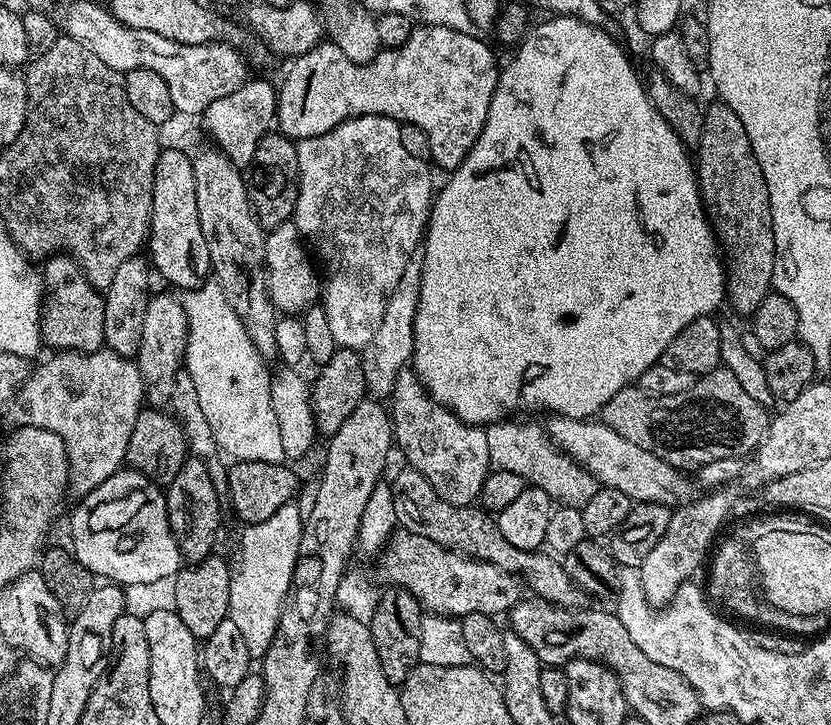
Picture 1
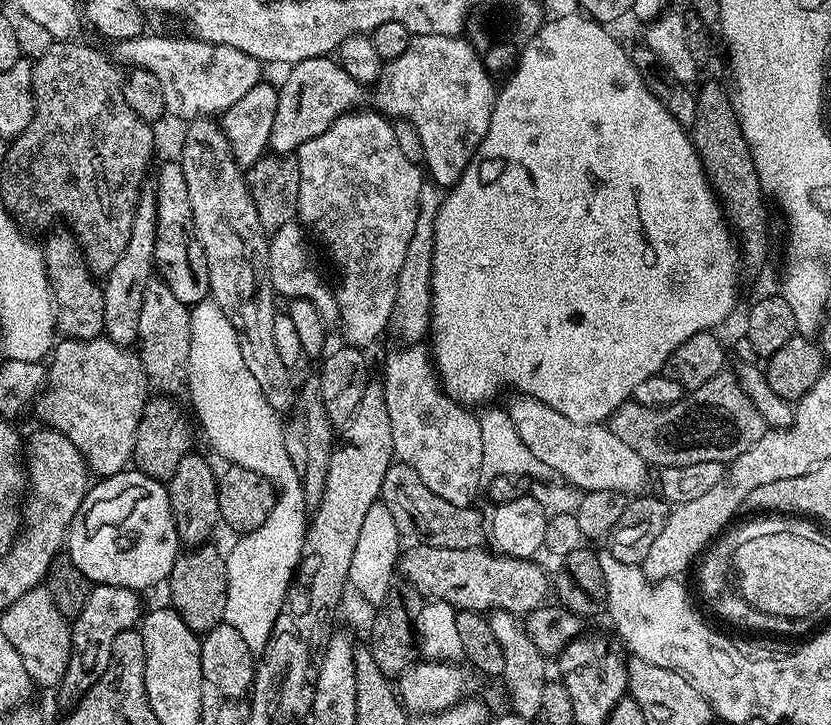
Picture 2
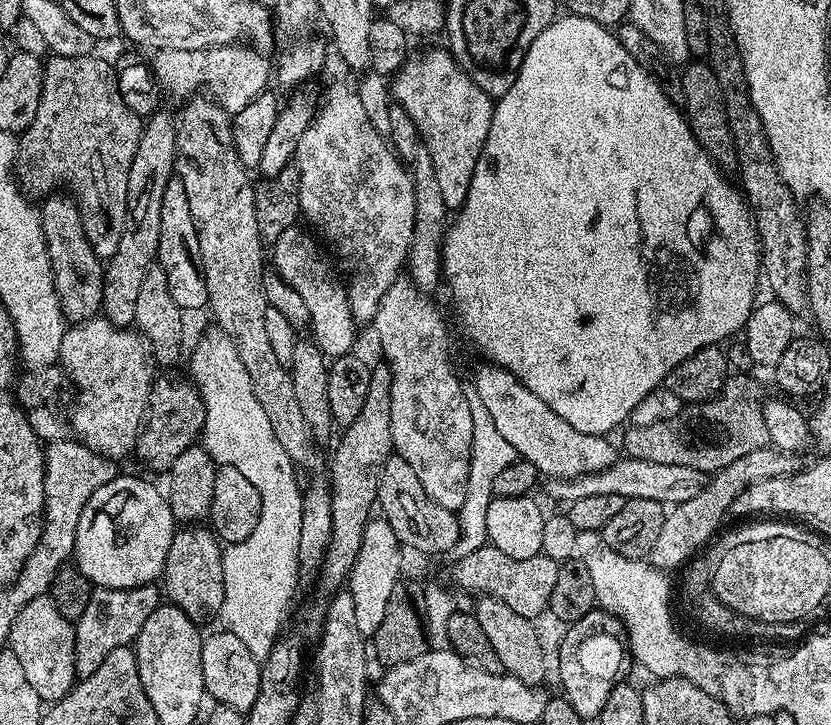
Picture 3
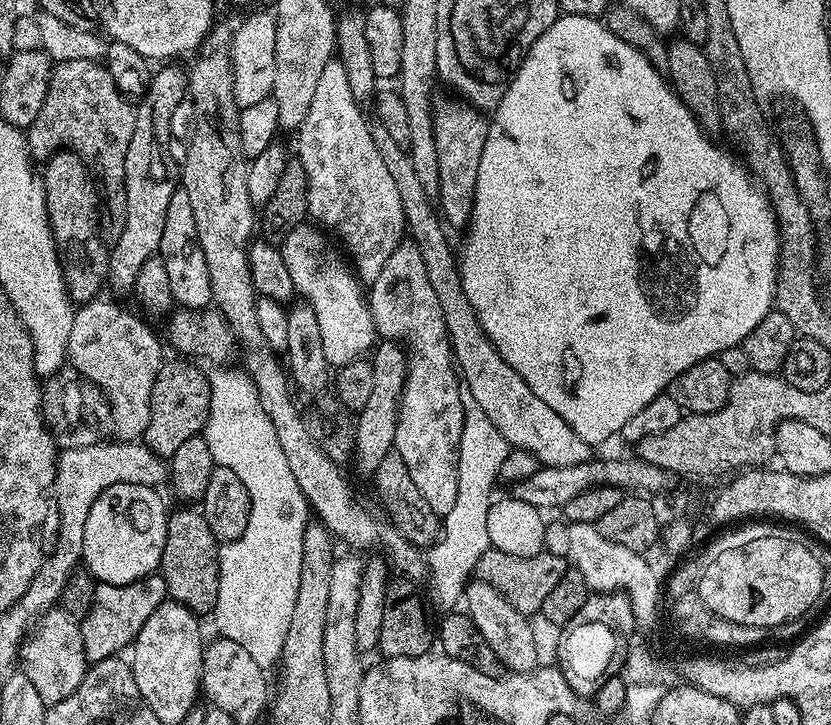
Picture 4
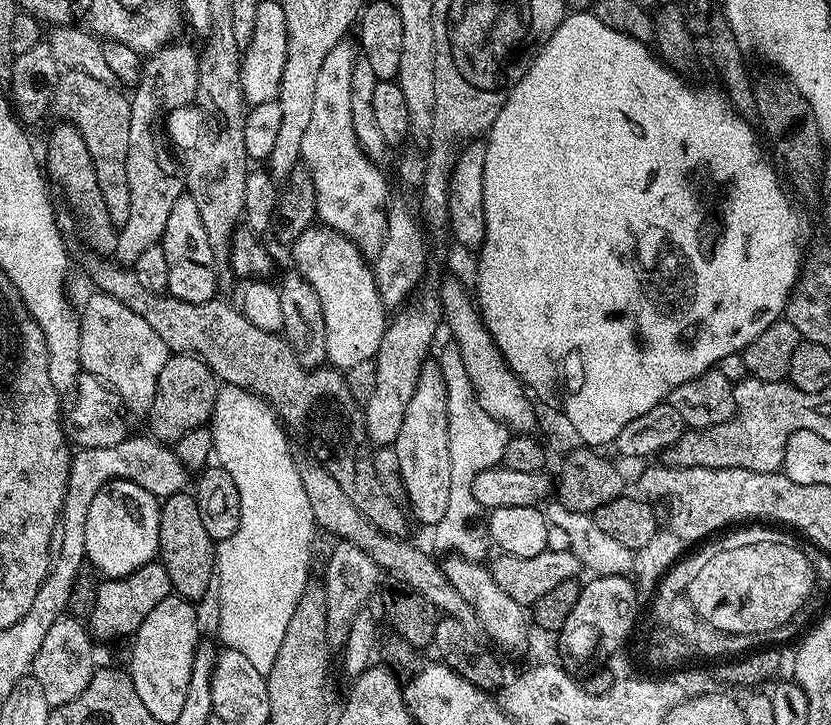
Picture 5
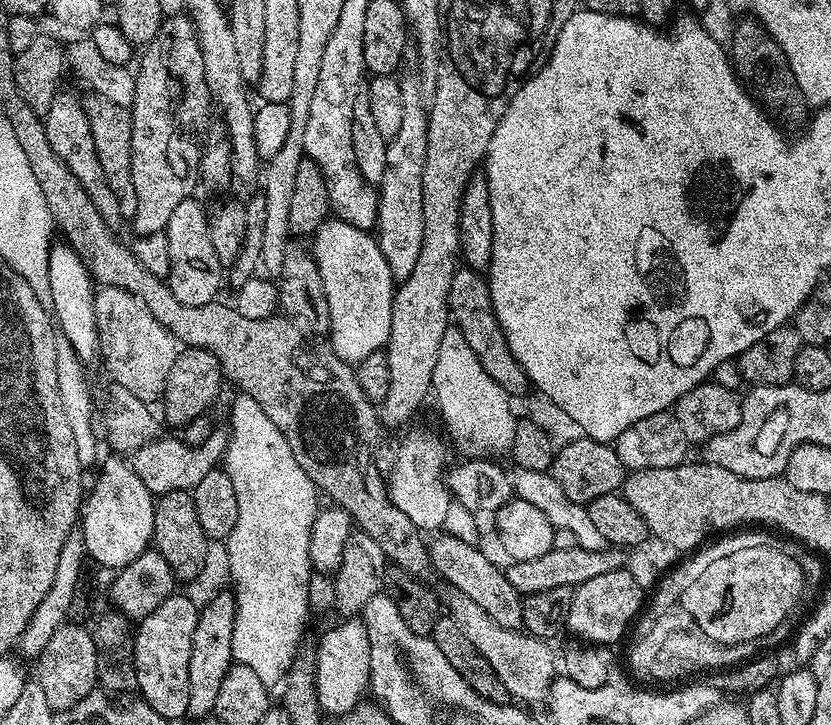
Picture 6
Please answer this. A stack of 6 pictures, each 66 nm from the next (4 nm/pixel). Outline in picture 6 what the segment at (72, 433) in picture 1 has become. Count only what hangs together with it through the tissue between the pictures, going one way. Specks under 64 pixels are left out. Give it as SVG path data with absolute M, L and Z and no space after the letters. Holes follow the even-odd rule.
M100 286L95 293L96 343L104 359L104 368L112 375L109 376L111 383L126 386L130 394L143 400L159 401L164 394L166 378L170 378L170 366L174 366L178 355L178 342L150 310L126 294L126 290Z

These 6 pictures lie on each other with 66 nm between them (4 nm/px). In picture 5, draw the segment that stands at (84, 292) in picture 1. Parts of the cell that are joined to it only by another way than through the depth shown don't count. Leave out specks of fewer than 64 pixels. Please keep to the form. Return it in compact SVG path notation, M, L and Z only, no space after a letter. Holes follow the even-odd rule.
M60 122L57 125L57 128L48 136L47 175L53 181L56 179L60 183L60 188L68 199L67 207L74 210L82 228L84 224L84 240L96 251L93 253L104 258L111 257L116 250L118 228L112 223L112 215L108 212L104 186L90 158L90 150L86 150L86 138L82 138L82 134L73 124Z

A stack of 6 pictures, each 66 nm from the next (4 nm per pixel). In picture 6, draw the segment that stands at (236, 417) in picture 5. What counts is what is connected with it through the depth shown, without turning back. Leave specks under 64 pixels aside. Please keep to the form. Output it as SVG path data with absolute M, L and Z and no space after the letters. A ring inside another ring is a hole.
M236 394L232 400L232 424L228 428L228 449L224 451L222 468L230 482L234 482L234 494L238 494L238 522L226 541L228 572L232 575L231 587L236 597L232 659L242 666L250 666L262 683L279 685L297 657L296 646L308 620L308 579L314 576L308 555L312 523L318 511L318 489L306 470L294 462L290 442L286 442L282 430L262 414L262 406L254 398L243 394Z

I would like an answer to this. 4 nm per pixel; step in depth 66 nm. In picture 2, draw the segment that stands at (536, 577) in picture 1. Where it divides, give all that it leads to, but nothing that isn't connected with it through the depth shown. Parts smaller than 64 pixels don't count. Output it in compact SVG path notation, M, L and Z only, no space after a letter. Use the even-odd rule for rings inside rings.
M393 462L386 470L386 478L382 478L380 500L390 510L390 518L394 518L394 526L400 533L413 532L421 544L438 546L439 548L479 548L486 540L486 520L475 512L475 507L454 506L454 502L446 502L446 498L438 498L426 482L414 474L410 466Z

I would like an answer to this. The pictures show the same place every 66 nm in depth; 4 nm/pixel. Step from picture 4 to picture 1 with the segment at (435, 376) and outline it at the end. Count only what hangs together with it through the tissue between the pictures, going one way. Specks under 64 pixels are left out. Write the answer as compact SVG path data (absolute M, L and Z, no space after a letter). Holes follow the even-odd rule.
M412 370L400 372L398 382L394 382L390 415L392 435L408 459L405 460L407 467L422 474L446 502L463 508L475 505L480 498L482 482L492 468L484 428L462 422L449 408L437 404Z

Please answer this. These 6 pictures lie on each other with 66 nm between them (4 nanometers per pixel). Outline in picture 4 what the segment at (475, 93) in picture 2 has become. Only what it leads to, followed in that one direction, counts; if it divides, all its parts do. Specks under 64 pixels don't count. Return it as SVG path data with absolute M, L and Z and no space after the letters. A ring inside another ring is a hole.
M467 102L444 104L435 109L434 146L438 150L438 182L440 195L438 208L449 229L467 229L474 210L474 186L478 186L478 166L482 159L482 146L486 146L488 120L479 108Z

